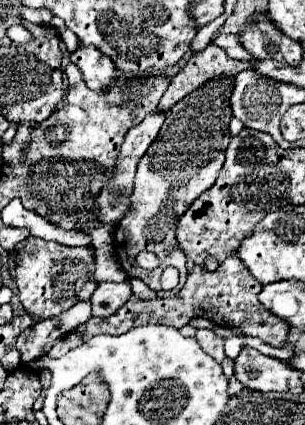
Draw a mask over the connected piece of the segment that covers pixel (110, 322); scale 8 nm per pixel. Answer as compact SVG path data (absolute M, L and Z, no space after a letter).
M229 255L219 267L217 271L207 271L203 267L193 267L187 275L187 283L185 287L169 297L169 299L153 299L153 301L143 301L137 297L131 297L115 315L111 317L91 317L87 323L83 323L79 329L79 333L83 333L85 341L101 335L101 333L109 333L109 335L119 335L125 333L127 329L139 327L139 325L147 325L147 323L165 323L165 325L187 325L191 317L205 317L211 319L217 325L223 327L241 327L245 335L251 337L259 337L263 343L269 343L273 347L283 347L283 343L287 341L287 323L283 323L283 319L277 319L271 311L267 311L257 295L261 291L261 283L247 271L247 267L243 265L243 261L239 259L239 255Z

